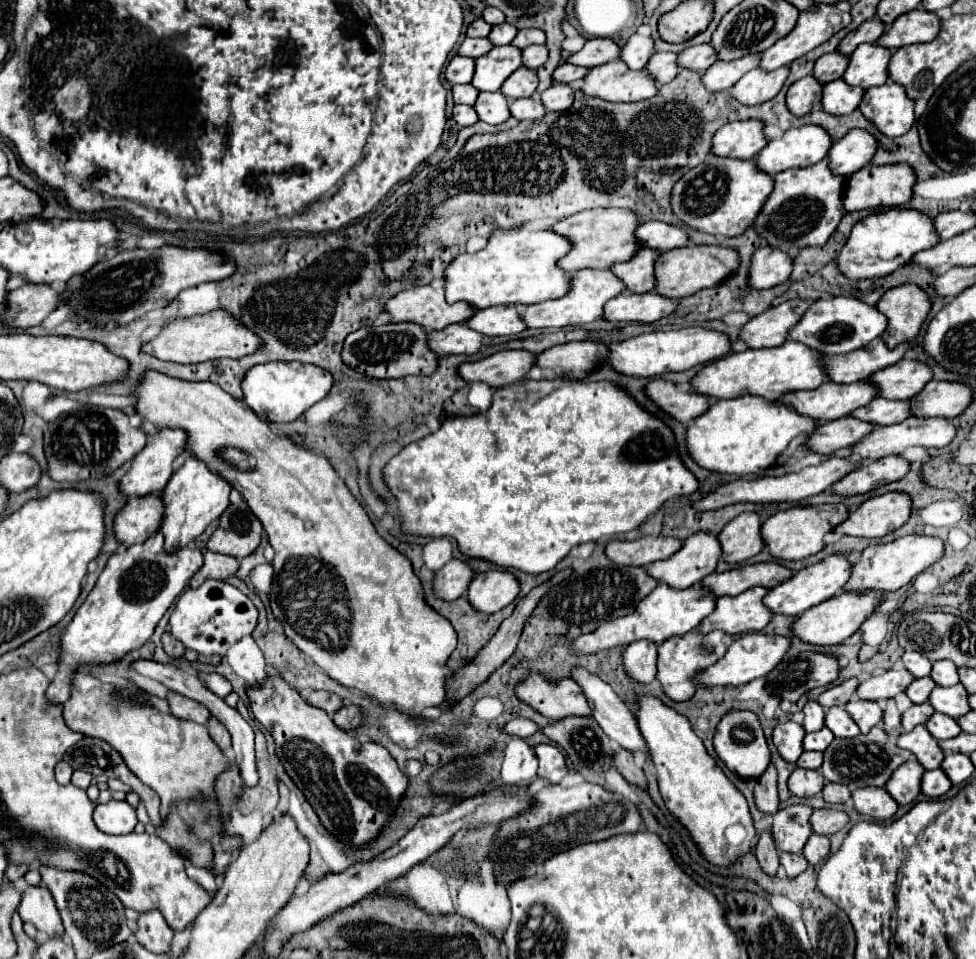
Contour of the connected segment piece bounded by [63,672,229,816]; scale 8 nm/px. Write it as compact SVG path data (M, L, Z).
M91 674L73 676L71 700L63 704L63 718L69 728L83 736L99 738L117 750L129 770L161 798L161 816L169 814L169 804L187 798L207 798L213 792L215 778L229 766L229 758L213 744L205 726L163 714L157 708L113 696L109 684Z

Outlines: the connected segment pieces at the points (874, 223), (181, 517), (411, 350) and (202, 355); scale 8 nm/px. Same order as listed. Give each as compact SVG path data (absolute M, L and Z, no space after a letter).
M893 208L887 212L869 214L867 218L859 220L853 226L849 240L835 262L841 268L841 274L849 276L849 280L865 280L873 276L881 278L895 272L903 264L907 264L911 256L935 246L937 242L939 238L933 228L933 220L927 214L909 208Z
M189 456L187 462L171 476L169 484L161 492L163 518L159 530L165 538L165 550L169 552L171 548L189 546L197 536L201 536L205 528L213 520L217 520L221 512L229 506L229 492L231 486L227 484L227 480L217 474L211 474L201 460Z
M385 324L351 332L343 342L343 362L369 378L403 378L411 374L433 374L437 356L427 348L427 332L417 324Z
M213 310L209 314L177 320L161 328L155 340L149 340L147 344L143 344L143 352L175 364L199 364L213 358L239 358L245 354L253 354L259 346L261 346L261 340L249 328L245 328L241 322L229 316L229 312Z

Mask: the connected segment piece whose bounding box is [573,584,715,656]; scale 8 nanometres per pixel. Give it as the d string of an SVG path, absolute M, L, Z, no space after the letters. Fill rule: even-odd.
M659 584L645 600L641 600L629 616L609 620L601 624L595 632L589 632L585 636L579 636L579 640L573 642L573 654L575 656L589 656L597 654L601 650L613 650L619 646L629 646L635 640L649 640L653 644L663 644L665 640L673 636L685 636L689 630L697 628L699 622L713 612L715 596L711 592L705 592L701 584L695 584L687 590L673 590L665 584Z

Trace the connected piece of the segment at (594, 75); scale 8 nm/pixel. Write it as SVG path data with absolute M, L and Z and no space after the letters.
M621 60L607 62L603 66L591 68L579 90L585 96L609 100L609 102L637 102L647 100L657 94L657 84L643 70L633 72L625 68Z

